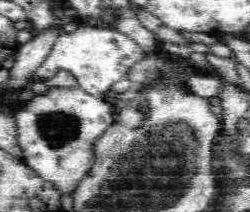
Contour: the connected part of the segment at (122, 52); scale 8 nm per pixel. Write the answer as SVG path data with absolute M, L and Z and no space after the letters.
M81 20L79 27L73 32L63 31L58 34L58 38L56 38L56 42L54 42L54 46L52 46L46 60L36 70L35 79L50 80L56 74L58 68L65 68L76 75L80 83L80 89L96 98L102 99L106 92L112 90L112 86L116 82L126 78L149 55L150 53L144 50L130 35L124 34L117 27L111 24L94 24Z

